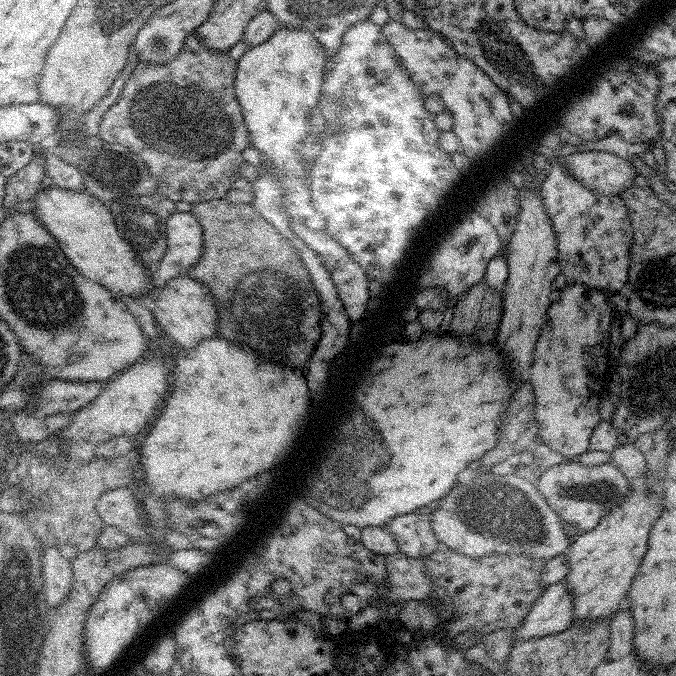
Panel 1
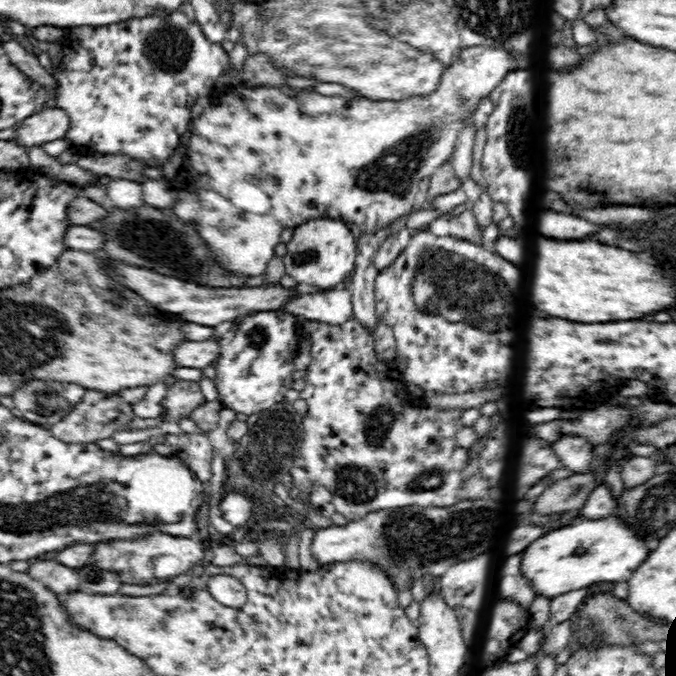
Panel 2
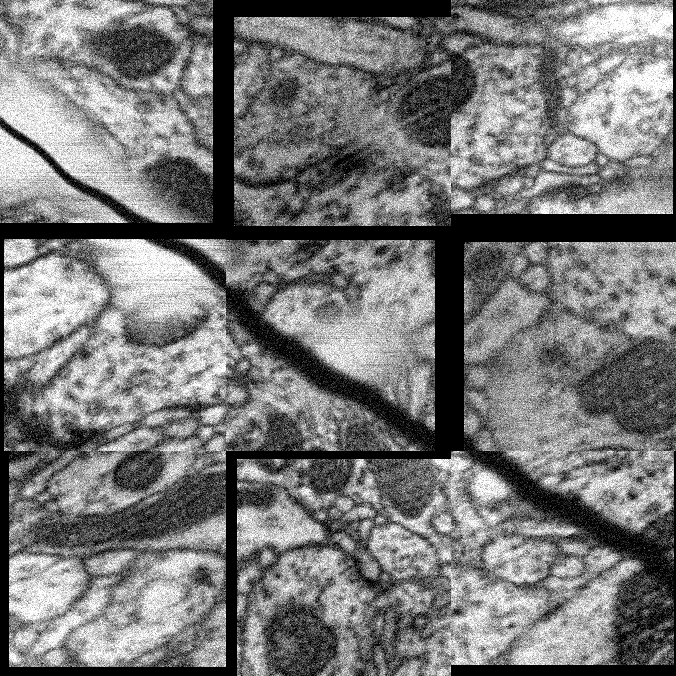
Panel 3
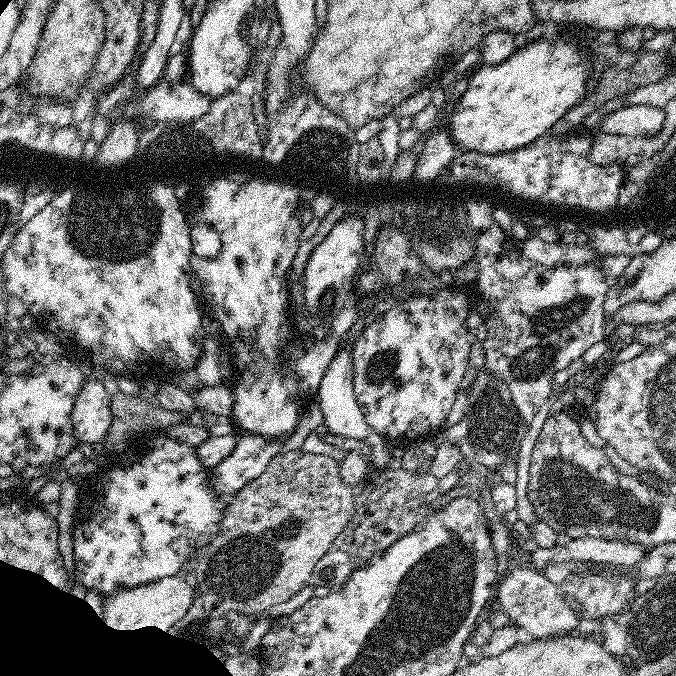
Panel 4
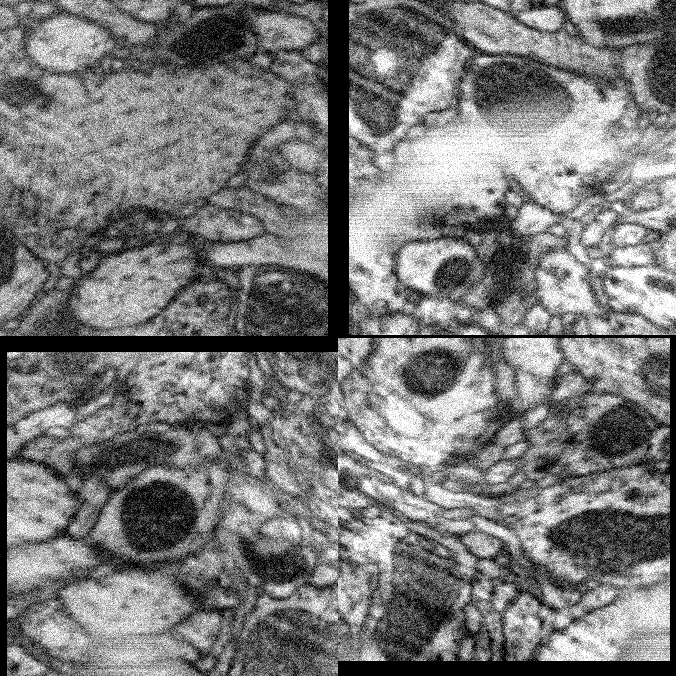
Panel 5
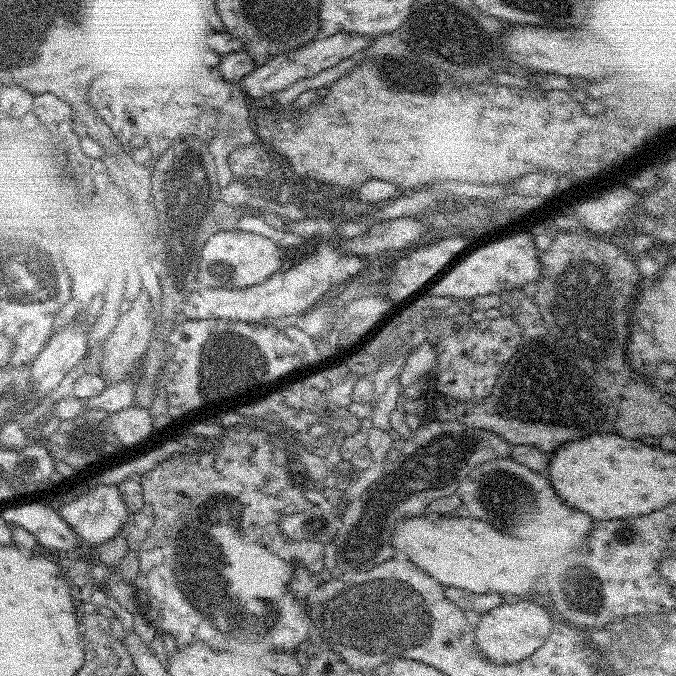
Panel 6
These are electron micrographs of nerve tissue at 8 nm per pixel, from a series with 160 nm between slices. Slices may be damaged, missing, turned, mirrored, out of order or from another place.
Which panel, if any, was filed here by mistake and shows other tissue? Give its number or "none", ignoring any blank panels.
1

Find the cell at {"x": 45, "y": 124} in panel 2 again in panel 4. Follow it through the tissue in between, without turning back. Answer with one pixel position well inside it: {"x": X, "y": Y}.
{"x": 92, "y": 417}

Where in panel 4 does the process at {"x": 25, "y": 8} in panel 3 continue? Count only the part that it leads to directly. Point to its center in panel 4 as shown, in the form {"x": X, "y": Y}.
{"x": 218, "y": 55}

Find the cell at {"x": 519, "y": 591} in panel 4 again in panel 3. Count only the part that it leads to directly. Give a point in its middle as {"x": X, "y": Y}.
{"x": 521, "y": 560}

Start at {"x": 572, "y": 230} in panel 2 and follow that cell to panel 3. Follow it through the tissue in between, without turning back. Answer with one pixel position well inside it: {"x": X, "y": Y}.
{"x": 14, "y": 250}

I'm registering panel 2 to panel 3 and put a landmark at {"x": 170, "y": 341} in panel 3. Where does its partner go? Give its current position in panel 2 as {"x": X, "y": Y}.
{"x": 478, "y": 317}

